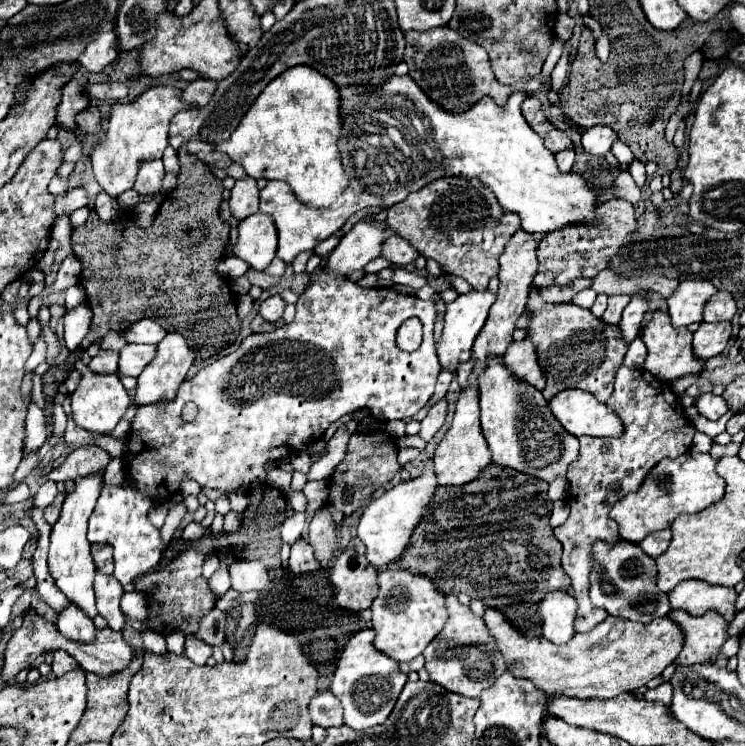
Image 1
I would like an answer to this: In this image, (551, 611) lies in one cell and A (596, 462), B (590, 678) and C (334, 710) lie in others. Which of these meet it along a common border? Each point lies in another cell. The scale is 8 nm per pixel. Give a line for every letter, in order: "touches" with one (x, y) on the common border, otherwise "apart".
A: touches (575, 613)
B: touches (554, 642)
C: apart

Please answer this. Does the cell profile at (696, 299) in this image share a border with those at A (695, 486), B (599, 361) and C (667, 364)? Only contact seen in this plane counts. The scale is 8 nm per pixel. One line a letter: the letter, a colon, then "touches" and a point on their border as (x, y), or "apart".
A: apart
B: apart
C: touches (672, 324)

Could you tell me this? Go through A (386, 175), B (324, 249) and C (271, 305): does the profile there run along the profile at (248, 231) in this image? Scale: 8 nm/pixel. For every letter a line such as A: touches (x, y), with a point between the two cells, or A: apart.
A: touches (275, 228)
B: apart
C: apart

